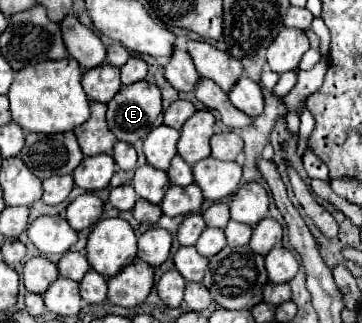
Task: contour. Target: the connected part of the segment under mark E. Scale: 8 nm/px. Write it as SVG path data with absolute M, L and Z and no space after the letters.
M147 81L125 85L107 107L107 123L115 137L133 145L137 139L145 139L153 129L161 113L161 91Z

